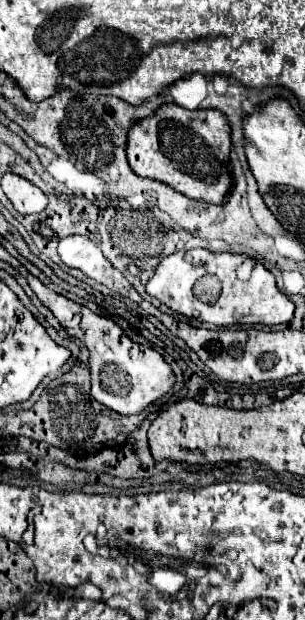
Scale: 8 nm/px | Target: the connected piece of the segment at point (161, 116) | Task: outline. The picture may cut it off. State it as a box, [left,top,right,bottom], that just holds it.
[127,103,233,205]

